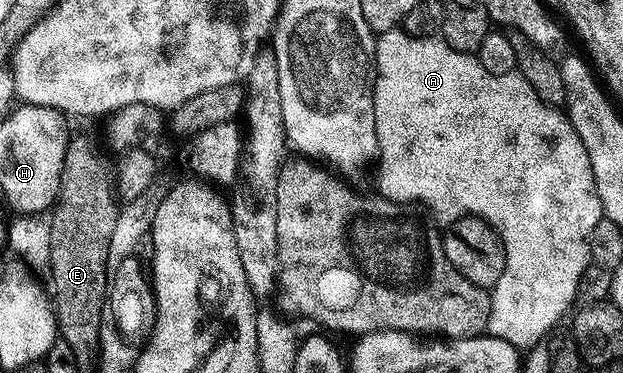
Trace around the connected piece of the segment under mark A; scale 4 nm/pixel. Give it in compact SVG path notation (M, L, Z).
M394 28L391 30L380 31L375 38L377 44L377 60L375 63L375 77L373 79L373 99L375 100L375 132L377 133L377 158L379 161L377 166L377 186L382 195L391 199L391 201L398 204L409 204L405 202L422 202L425 206L430 206L439 217L442 218L445 224L454 222L456 218L462 218L467 214L475 214L478 217L482 217L486 222L489 222L495 229L497 234L501 237L501 242L505 246L505 267L503 268L503 276L499 276L499 280L495 285L491 287L491 297L493 303L491 304L491 316L489 317L488 333L494 338L499 340L507 340L507 344L516 346L518 351L528 352L528 350L534 346L540 338L544 338L546 334L550 333L554 329L553 326L565 313L570 313L569 305L573 302L573 297L577 294L577 285L581 282L581 277L585 274L585 269L591 266L591 255L589 253L589 236L593 231L595 224L603 216L601 208L601 201L597 195L597 189L595 188L595 180L593 179L593 173L591 172L591 162L587 156L587 150L583 148L583 140L579 140L579 136L575 132L575 128L570 124L568 117L558 107L550 106L549 103L544 102L540 96L535 92L535 88L531 88L529 81L523 77L520 72L514 72L511 74L492 74L487 72L487 68L483 68L483 64L473 54L464 54L458 50L452 50L450 46L446 44L440 37L434 36L431 38L416 38L407 33L404 28Z

